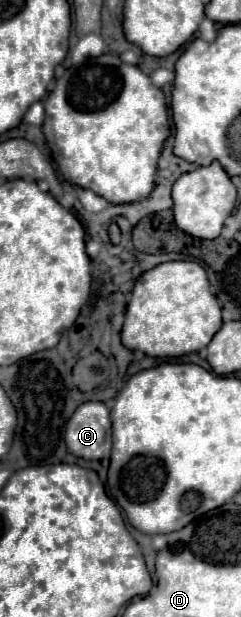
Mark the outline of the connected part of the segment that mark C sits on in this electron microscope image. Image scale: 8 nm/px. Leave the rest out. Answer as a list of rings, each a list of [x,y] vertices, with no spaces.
[[[101,401],[79,405],[67,423],[65,443],[75,457],[107,459],[111,453],[111,419],[106,405]]]

